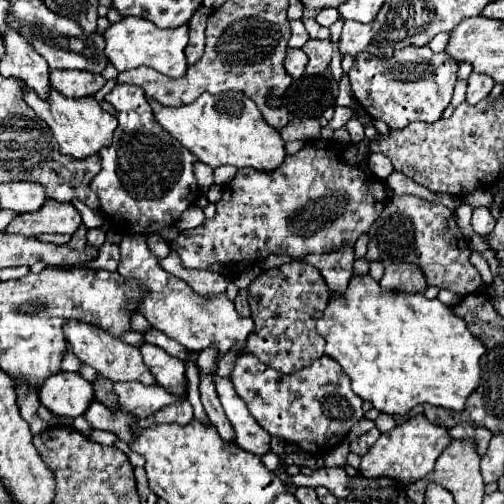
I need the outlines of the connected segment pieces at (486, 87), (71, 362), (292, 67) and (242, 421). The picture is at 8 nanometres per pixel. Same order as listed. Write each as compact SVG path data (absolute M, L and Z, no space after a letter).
M472 73L468 77L468 93L466 93L466 101L470 105L476 105L478 101L486 99L490 95L494 87L494 79L490 79L488 75L482 75L482 73Z
M66 351L61 363L62 371L78 372L80 370L80 367L80 360L77 360L77 357L71 351Z
M288 49L288 55L286 55L286 71L294 77L294 79L300 79L304 75L304 69L308 65L308 57L302 49Z
M214 373L212 379L220 403L236 431L236 445L258 457L266 455L270 451L270 435L262 427L258 427L258 423L254 423L254 417L250 415L250 411L246 411L246 403L238 399L230 379L224 379L218 373Z

